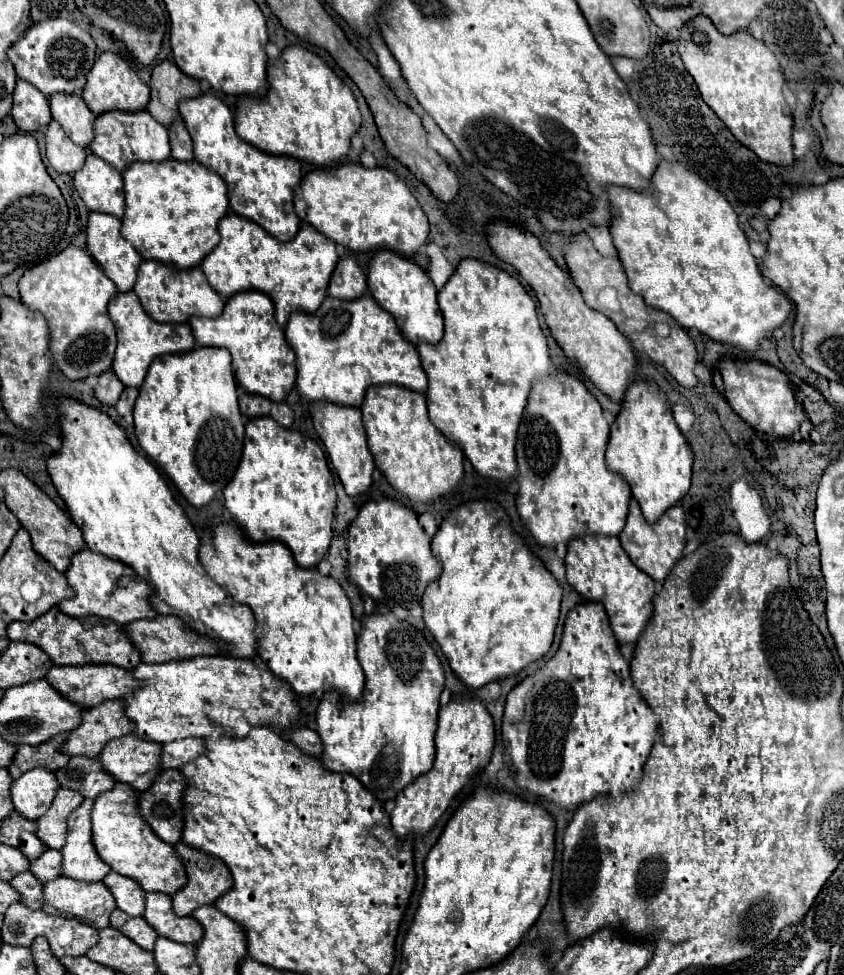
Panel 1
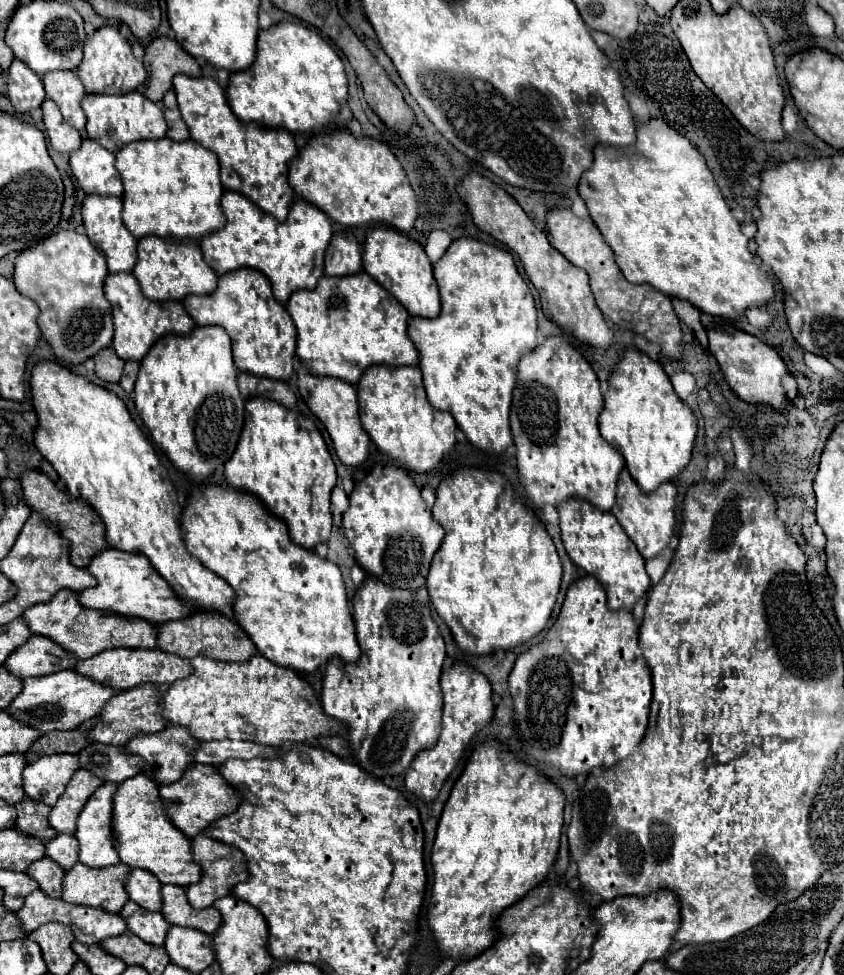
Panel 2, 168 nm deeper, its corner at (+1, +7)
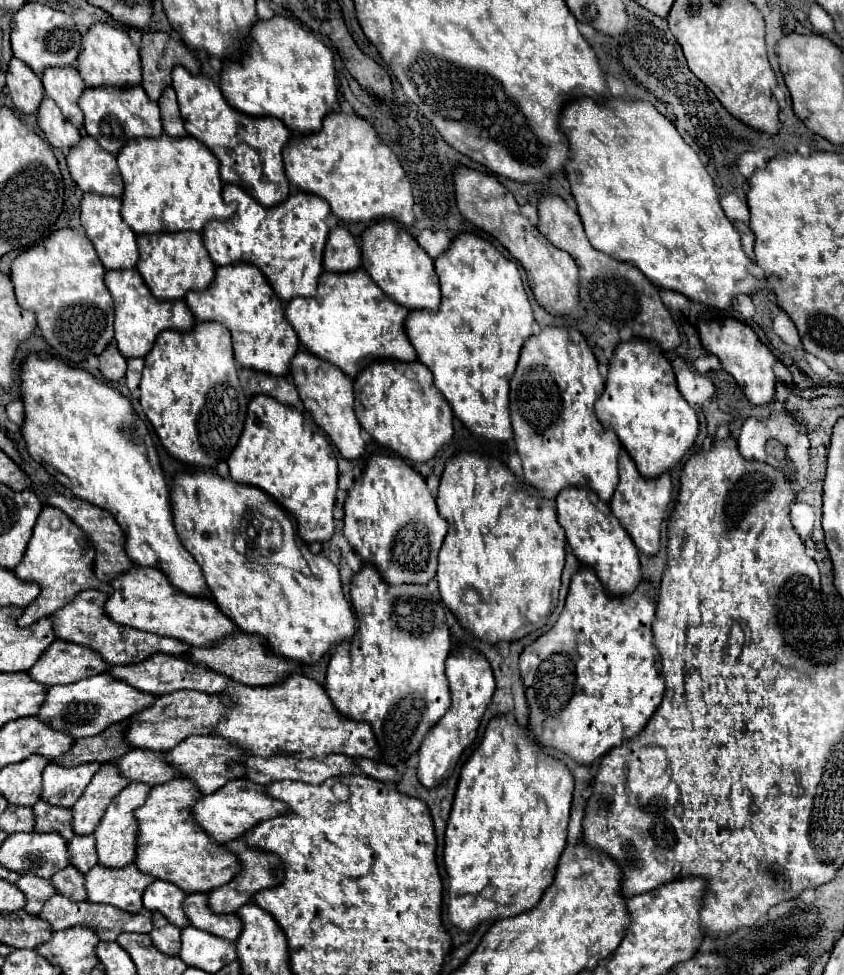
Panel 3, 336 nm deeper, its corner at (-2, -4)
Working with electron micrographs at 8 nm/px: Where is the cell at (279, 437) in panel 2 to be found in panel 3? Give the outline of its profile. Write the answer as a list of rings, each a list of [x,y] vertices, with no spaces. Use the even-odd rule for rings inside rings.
[[[255,396],[249,402],[243,436],[231,460],[231,478],[257,486],[273,496],[297,518],[299,536],[305,542],[327,542],[333,536],[333,506],[337,492],[337,460],[323,430],[293,406],[279,404],[271,396]]]

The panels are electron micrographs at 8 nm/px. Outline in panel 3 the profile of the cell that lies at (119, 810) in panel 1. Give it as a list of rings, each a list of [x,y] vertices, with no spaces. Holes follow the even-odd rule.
[[[175,778],[167,784],[153,786],[147,802],[137,808],[139,840],[137,840],[137,868],[159,880],[179,886],[183,892],[211,892],[241,872],[239,858],[227,852],[225,844],[215,842],[193,818],[193,804],[203,798],[191,780]]]

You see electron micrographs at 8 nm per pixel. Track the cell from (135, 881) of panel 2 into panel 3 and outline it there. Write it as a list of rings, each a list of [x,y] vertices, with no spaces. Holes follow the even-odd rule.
[[[155,880],[143,894],[143,908],[161,912],[171,924],[179,928],[187,928],[187,916],[183,916],[183,900],[185,892],[175,888],[175,884]]]

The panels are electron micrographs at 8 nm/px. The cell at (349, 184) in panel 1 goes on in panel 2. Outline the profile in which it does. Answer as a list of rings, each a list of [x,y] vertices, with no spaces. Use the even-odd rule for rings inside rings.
[[[348,131],[316,135],[290,163],[288,183],[300,199],[346,227],[392,227],[410,233],[418,219],[418,201],[394,153],[380,141],[356,139]]]

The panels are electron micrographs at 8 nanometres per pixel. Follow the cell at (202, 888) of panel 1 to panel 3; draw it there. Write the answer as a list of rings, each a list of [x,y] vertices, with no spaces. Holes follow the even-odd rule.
[[[237,838],[233,842],[227,844],[227,848],[239,856],[241,864],[243,864],[243,870],[239,876],[235,876],[229,884],[225,886],[219,886],[215,888],[211,894],[209,894],[209,904],[211,904],[211,910],[215,914],[223,914],[223,912],[237,912],[243,904],[251,902],[251,898],[261,892],[261,890],[267,890],[267,888],[275,888],[283,882],[283,876],[285,876],[285,870],[283,870],[283,862],[279,860],[279,856],[275,854],[269,854],[269,852],[263,852],[263,850],[257,850],[257,848],[251,848],[243,838]]]

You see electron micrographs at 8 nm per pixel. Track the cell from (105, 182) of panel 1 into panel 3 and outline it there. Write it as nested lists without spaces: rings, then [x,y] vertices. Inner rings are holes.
[[[81,136],[79,144],[69,150],[67,166],[83,192],[95,192],[103,196],[119,198],[123,192],[123,180],[117,170],[115,156],[103,148],[91,136]]]

